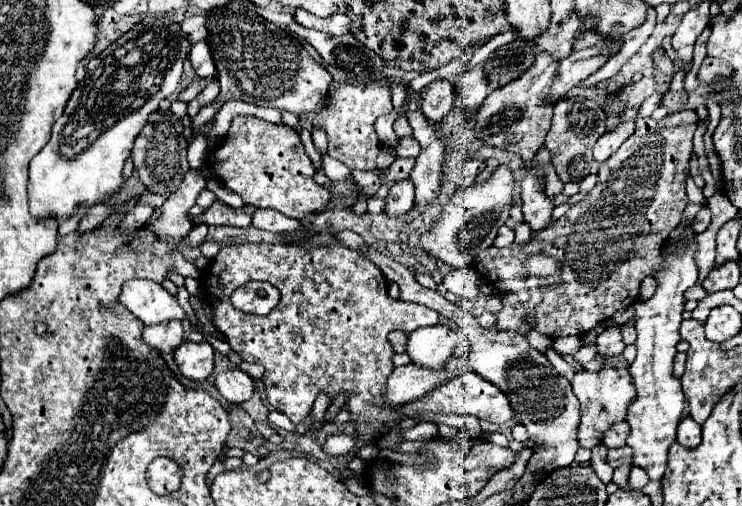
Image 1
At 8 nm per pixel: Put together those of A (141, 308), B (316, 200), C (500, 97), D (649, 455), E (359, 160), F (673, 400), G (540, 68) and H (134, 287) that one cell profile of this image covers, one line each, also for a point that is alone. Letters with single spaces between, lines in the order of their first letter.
A H
B
C G
D F
E

